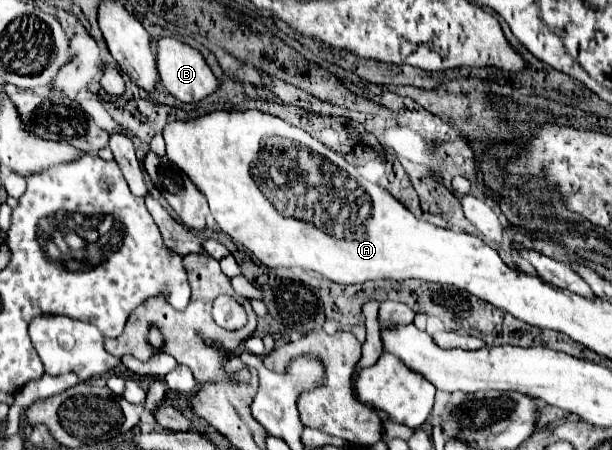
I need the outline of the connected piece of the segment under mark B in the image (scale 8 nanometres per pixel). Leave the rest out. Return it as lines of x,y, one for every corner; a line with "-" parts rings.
160,37
156,41
156,69
158,69
158,75
164,83
164,87
168,89
168,93
172,93
182,103
202,101
204,97
208,97
210,93
214,93
218,89
218,79
214,77
212,69
208,67
206,59
202,57
202,53
190,45
180,43
174,37

